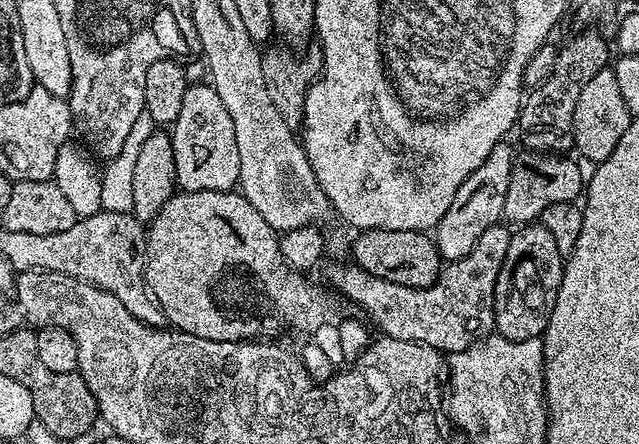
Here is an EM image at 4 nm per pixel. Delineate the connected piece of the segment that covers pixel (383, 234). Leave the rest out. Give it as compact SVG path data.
M362 229L353 241L352 260L363 271L391 283L403 283L403 287L425 289L441 274L443 260L434 238L425 231L387 231L386 229Z

